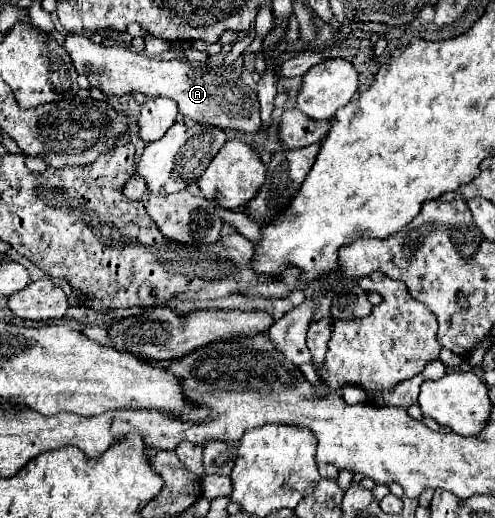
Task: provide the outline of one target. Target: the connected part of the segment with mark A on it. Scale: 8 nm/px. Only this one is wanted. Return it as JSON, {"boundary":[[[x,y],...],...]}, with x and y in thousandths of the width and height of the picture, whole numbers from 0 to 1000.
{"boundary":[[[135,66],[131,97],[143,108],[143,120],[160,143],[172,143],[184,170],[200,170],[212,185],[253,185],[253,181],[293,181],[297,189],[337,185],[358,197],[362,216],[378,232],[515,255],[527,243],[523,228],[523,193],[503,166],[519,166],[511,154],[511,108],[483,108],[467,124],[438,124],[426,116],[418,124],[382,124],[374,116],[309,116],[277,104],[261,93],[192,85],[180,69]]]}

